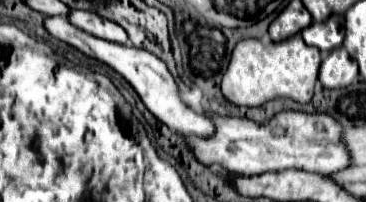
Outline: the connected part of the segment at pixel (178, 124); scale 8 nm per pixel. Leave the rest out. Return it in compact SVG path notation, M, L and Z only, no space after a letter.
M43 17L43 25L47 29L49 35L53 35L59 41L65 41L67 45L79 49L81 53L85 53L87 57L93 57L97 61L107 63L111 69L115 69L119 75L125 77L125 81L137 91L137 95L141 97L143 105L161 121L165 123L169 129L177 131L179 135L199 135L199 137L211 137L215 127L213 123L201 115L195 113L193 109L189 109L181 99L179 99L179 91L177 85L169 73L169 69L163 65L163 61L159 61L153 53L147 53L143 49L137 47L127 47L127 45L119 45L119 43L111 43L105 39L99 39L95 35L83 33L81 29L75 29L75 25L71 25L65 17Z

